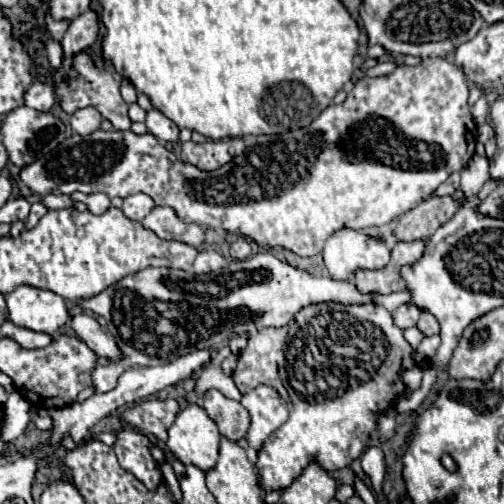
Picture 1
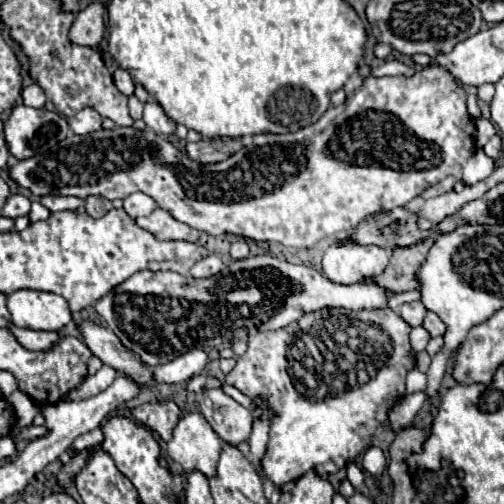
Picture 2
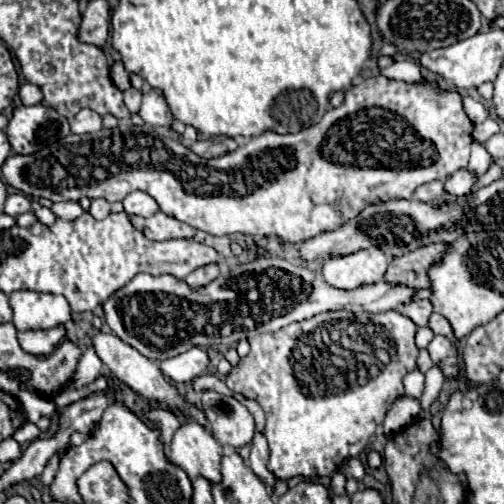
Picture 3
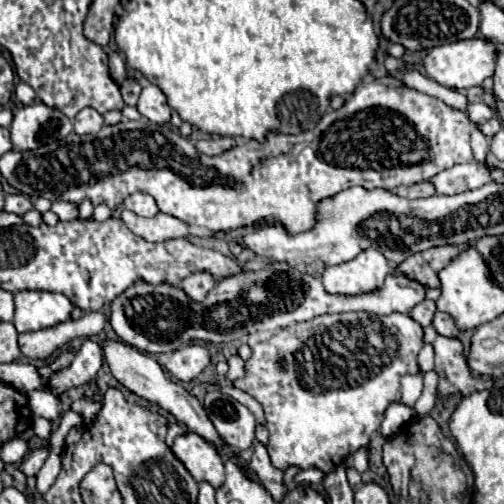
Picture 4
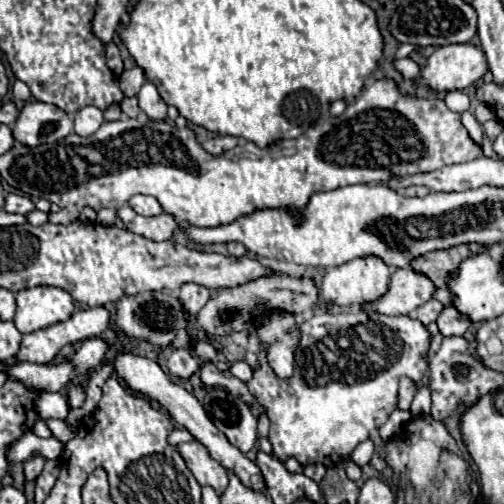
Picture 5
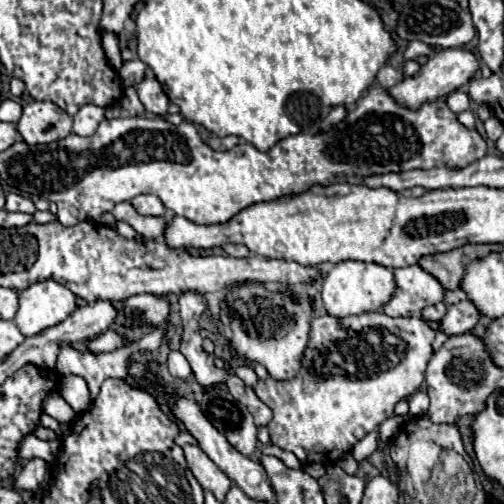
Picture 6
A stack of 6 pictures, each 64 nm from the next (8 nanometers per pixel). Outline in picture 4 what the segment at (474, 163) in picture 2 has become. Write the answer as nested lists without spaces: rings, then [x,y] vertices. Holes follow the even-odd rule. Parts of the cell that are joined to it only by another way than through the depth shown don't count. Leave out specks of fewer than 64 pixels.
[[[472,124],[472,150],[474,150],[474,160],[478,160],[478,162],[486,160],[488,138],[480,132],[478,124]]]

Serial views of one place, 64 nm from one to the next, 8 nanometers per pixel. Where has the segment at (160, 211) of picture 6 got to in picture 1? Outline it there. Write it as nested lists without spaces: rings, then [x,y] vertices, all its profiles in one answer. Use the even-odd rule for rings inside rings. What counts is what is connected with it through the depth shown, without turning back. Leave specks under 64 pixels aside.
[[[132,194],[128,198],[124,198],[124,206],[122,206],[122,212],[130,218],[130,220],[142,220],[144,216],[148,216],[154,208],[154,200],[146,194]]]

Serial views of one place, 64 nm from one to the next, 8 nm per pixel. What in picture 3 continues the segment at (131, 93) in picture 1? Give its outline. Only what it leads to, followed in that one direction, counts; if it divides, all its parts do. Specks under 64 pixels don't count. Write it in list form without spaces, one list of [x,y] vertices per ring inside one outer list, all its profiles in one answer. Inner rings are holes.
[[[114,62],[112,68],[110,68],[110,72],[112,72],[112,80],[114,80],[114,84],[116,84],[120,90],[130,88],[130,76],[128,76],[126,68],[122,66],[122,62]]]

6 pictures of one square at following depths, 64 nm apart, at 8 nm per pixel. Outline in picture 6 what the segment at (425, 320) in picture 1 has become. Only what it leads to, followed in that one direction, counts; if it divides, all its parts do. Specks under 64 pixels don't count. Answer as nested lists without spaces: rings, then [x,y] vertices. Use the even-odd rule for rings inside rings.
[[[462,300],[448,308],[448,314],[442,318],[440,324],[448,336],[454,336],[470,332],[480,318],[482,318],[480,310],[470,300]]]

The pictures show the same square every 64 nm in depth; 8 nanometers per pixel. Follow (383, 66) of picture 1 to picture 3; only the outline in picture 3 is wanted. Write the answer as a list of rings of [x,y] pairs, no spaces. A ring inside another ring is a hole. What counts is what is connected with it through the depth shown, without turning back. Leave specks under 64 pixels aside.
[[[394,62],[390,68],[384,68],[382,74],[386,78],[396,78],[396,80],[404,80],[408,84],[424,84],[424,78],[420,74],[420,66],[414,62]]]

